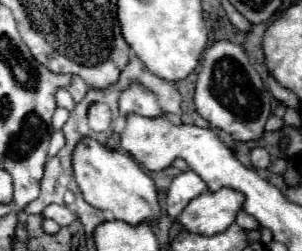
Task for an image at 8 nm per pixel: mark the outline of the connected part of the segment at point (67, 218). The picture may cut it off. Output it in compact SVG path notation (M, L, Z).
M50 204L50 206L46 206L44 212L42 212L42 216L56 220L60 226L68 226L68 224L72 224L72 222L76 220L76 214L70 212L66 206L60 206L60 204Z

